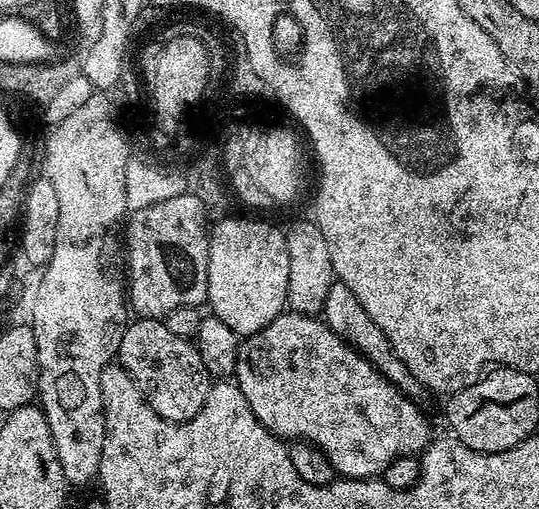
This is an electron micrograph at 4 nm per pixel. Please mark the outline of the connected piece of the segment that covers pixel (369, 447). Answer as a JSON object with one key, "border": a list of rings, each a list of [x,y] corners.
{"border":[[[283,310],[275,320],[268,322],[268,326],[264,326],[264,330],[260,330],[256,334],[245,337],[238,345],[238,361],[236,362],[236,370],[233,374],[239,390],[244,394],[244,398],[248,402],[248,406],[252,406],[252,414],[256,414],[258,421],[263,424],[272,435],[281,438],[286,442],[309,442],[317,449],[321,449],[327,456],[328,462],[334,468],[335,473],[339,477],[349,478],[352,480],[368,480],[378,478],[394,460],[400,459],[402,456],[414,456],[421,453],[430,445],[432,433],[430,433],[430,420],[422,413],[422,408],[418,405],[417,399],[411,398],[398,389],[398,385],[393,384],[365,360],[361,354],[334,333],[326,321],[318,316],[305,316],[299,312],[291,312]]]}

